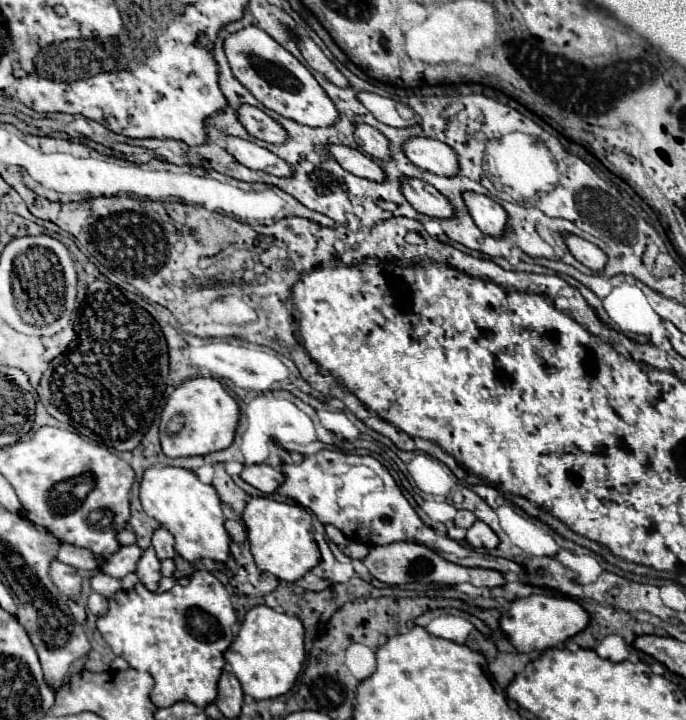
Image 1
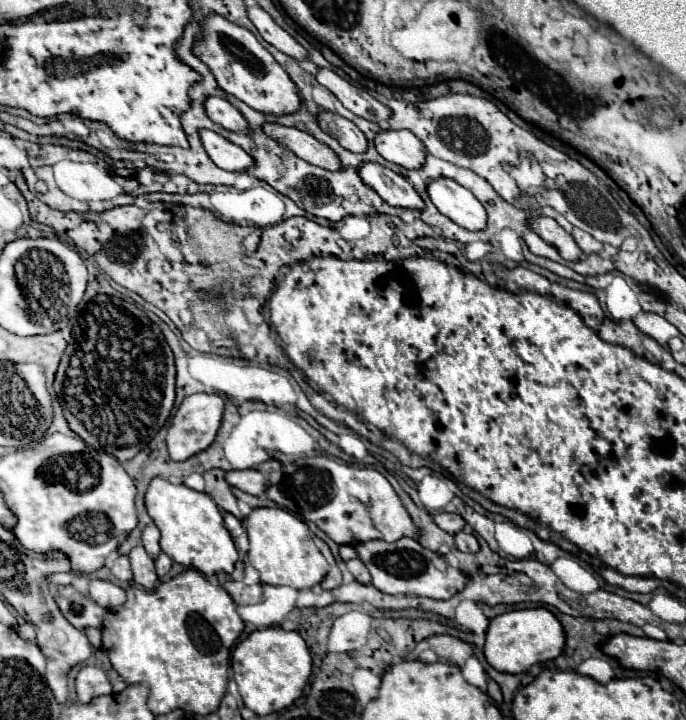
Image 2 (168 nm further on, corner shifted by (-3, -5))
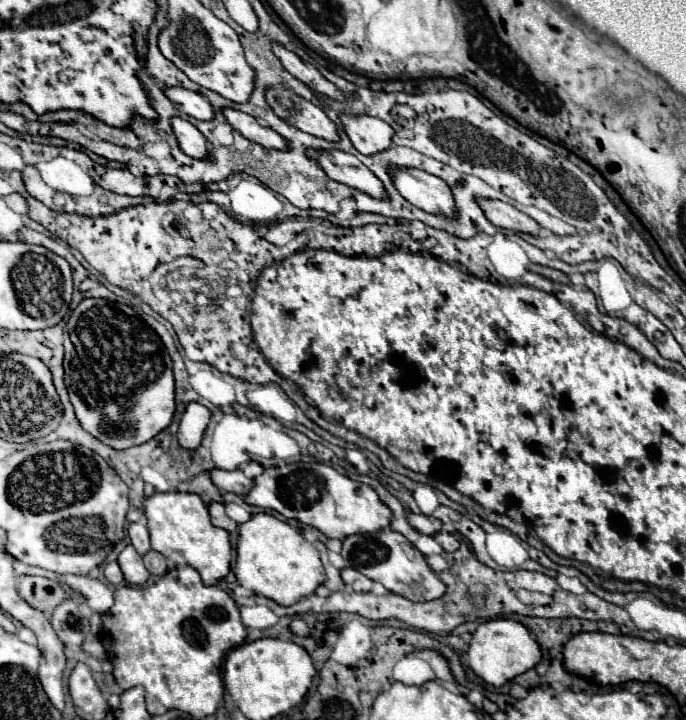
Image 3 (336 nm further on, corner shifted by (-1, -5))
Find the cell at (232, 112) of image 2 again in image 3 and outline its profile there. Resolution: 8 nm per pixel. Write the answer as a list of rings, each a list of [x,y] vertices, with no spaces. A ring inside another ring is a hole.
[[[165,87],[163,89],[167,99],[185,115],[191,115],[195,119],[203,119],[203,121],[211,121],[215,117],[215,109],[211,107],[211,103],[195,93],[195,91],[187,91],[183,87]]]

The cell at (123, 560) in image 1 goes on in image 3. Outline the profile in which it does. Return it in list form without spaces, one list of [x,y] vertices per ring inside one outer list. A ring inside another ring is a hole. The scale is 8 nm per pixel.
[[[113,561],[113,563],[107,563],[105,565],[105,579],[111,583],[111,585],[123,585],[123,573],[121,573],[121,569],[119,569],[119,565]]]

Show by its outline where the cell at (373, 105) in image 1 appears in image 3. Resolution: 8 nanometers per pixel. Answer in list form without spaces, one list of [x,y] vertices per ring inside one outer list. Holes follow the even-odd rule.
[[[271,43],[271,51],[273,51],[273,55],[281,61],[281,65],[283,65],[295,79],[303,81],[311,91],[323,93],[323,95],[327,95],[327,97],[331,97],[331,99],[339,99],[339,101],[345,99],[343,93],[341,93],[333,83],[329,83],[311,63],[301,61],[295,53],[287,51],[287,49],[281,47],[279,43]]]

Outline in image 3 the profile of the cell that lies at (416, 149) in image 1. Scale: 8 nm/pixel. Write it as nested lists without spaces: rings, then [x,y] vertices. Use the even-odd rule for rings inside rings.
[[[343,113],[339,115],[339,119],[351,145],[359,153],[373,155],[391,147],[391,137],[395,131],[385,121],[369,115],[351,115],[351,113]]]

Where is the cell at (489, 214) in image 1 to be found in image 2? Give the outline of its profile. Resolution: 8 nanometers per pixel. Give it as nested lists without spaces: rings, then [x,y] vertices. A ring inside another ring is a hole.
[[[443,177],[431,181],[427,191],[437,209],[457,225],[469,231],[481,231],[483,227],[487,227],[485,207],[479,203],[479,199],[475,199],[475,195],[471,195],[471,191],[461,187],[457,181]]]

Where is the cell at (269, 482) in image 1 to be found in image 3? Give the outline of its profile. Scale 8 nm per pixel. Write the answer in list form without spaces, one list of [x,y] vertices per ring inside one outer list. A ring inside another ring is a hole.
[[[211,469],[211,481],[213,485],[223,491],[223,493],[237,493],[237,495],[247,495],[249,489],[253,487],[253,479],[245,477],[243,471],[235,469],[235,471],[223,471],[223,469]]]

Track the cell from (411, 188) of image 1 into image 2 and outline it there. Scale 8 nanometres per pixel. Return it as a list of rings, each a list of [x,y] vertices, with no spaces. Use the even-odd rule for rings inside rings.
[[[363,163],[359,167],[359,175],[363,183],[375,189],[389,205],[423,211],[425,201],[415,191],[415,187],[407,179],[403,179],[403,175],[377,163]]]

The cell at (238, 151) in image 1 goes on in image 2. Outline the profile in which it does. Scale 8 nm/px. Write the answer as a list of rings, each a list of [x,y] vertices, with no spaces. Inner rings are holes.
[[[203,129],[201,131],[201,141],[205,145],[207,155],[221,169],[227,169],[227,171],[247,171],[255,163],[255,159],[251,159],[251,155],[247,155],[239,145],[227,141],[223,135],[219,135],[215,131]]]

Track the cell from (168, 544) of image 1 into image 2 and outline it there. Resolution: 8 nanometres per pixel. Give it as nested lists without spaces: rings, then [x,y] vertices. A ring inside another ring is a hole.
[[[149,525],[149,527],[145,527],[145,531],[143,531],[143,547],[147,549],[147,553],[153,557],[153,559],[157,559],[157,555],[161,553],[161,547],[159,547],[159,537],[161,537],[161,533],[159,533],[159,529],[155,527],[155,525]]]

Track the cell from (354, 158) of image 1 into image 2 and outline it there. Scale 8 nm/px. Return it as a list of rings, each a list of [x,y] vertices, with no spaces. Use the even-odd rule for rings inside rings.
[[[267,123],[265,125],[265,133],[271,135],[273,139],[283,137],[287,147],[301,159],[309,161],[311,165],[329,169],[329,171],[337,171],[341,169],[341,159],[339,155],[335,155],[335,151],[331,151],[331,147],[327,147],[325,143],[319,143],[313,135],[299,131],[295,127],[283,127],[277,123]]]

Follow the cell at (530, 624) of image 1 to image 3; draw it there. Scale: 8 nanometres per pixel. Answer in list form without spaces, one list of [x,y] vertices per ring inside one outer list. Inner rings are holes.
[[[491,619],[481,623],[473,633],[467,649],[469,669],[483,683],[493,687],[501,687],[509,683],[513,677],[529,671],[539,663],[539,659],[541,659],[541,649],[533,639],[533,635],[529,635],[529,629],[511,619]]]

